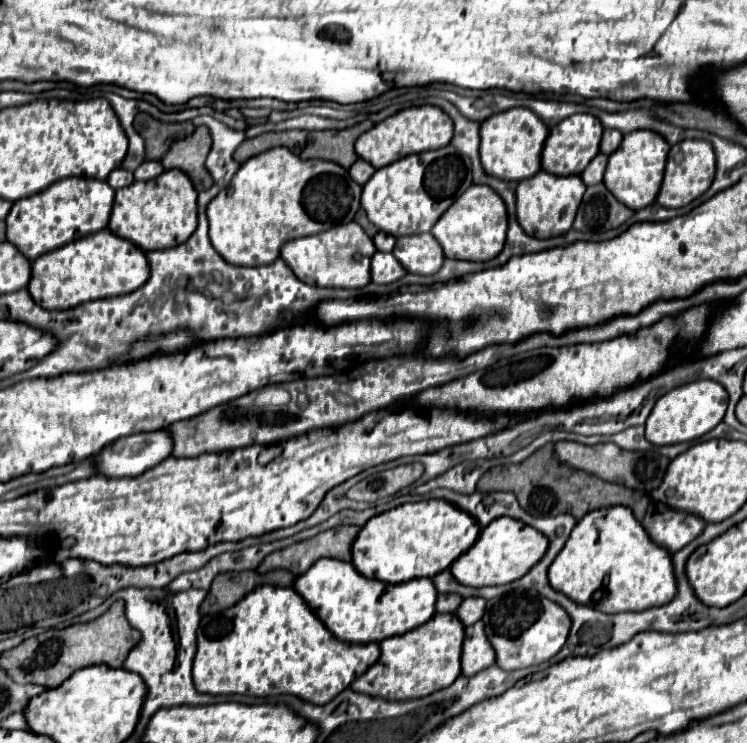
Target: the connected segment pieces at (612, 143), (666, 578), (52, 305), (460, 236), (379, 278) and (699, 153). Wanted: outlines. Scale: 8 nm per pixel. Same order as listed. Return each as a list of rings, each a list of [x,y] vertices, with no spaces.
[[[604,130],[602,134],[602,142],[600,142],[600,152],[604,154],[612,154],[622,142],[622,134],[618,130]]]
[[[624,506],[600,508],[600,510],[588,512],[588,516],[582,516],[576,522],[564,548],[550,564],[548,582],[556,592],[562,592],[572,602],[588,604],[590,608],[596,608],[604,614],[648,610],[660,604],[668,604],[676,594],[676,580],[674,580],[670,552],[654,544],[646,534],[646,530],[642,528],[642,524],[632,516],[630,508],[624,508]]]
[[[108,228],[88,234],[80,240],[74,240],[72,244],[66,244],[62,248],[56,248],[56,252],[48,252],[32,262],[32,278],[28,282],[28,292],[36,304],[44,306],[44,310],[68,310],[74,308],[76,304],[88,302],[88,300],[100,300],[100,298],[110,298],[116,294],[128,294],[136,288],[140,288],[148,280],[150,268],[144,252],[130,244],[128,240],[112,234]]]
[[[474,184],[456,198],[456,204],[452,204],[452,208],[444,212],[444,216],[440,216],[436,228],[432,228],[432,236],[440,242],[446,258],[484,262],[500,254],[500,250],[504,248],[506,230],[508,218],[502,198],[492,188]]]
[[[376,252],[370,264],[370,276],[376,284],[392,284],[406,276],[406,270],[398,264],[398,260],[390,252]]]
[[[682,140],[682,142],[674,144],[668,154],[664,180],[662,180],[656,202],[664,208],[680,208],[680,206],[690,204],[692,200],[696,200],[700,194],[704,194],[710,188],[710,184],[714,180],[714,172],[716,172],[716,158],[714,158],[714,150],[708,142]]]

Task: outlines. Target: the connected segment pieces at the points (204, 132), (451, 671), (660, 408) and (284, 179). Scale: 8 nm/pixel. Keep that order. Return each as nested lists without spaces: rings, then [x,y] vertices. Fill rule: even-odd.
[[[198,126],[194,130],[192,136],[176,140],[170,150],[164,154],[164,170],[172,170],[178,168],[184,174],[188,174],[188,178],[192,180],[194,188],[200,190],[208,190],[212,186],[212,178],[204,166],[206,156],[210,152],[210,134],[206,126]]]
[[[436,614],[432,620],[406,634],[392,636],[380,642],[380,658],[364,676],[356,678],[350,688],[368,696],[386,700],[422,698],[436,690],[450,686],[460,676],[460,648],[464,640],[464,626],[454,614]]]
[[[696,380],[660,396],[646,420],[646,438],[656,446],[688,442],[710,432],[726,412],[726,390],[714,380]]]
[[[272,148],[240,164],[228,188],[208,204],[210,242],[234,266],[272,264],[284,242],[354,220],[362,188],[336,162],[300,160],[288,148]]]

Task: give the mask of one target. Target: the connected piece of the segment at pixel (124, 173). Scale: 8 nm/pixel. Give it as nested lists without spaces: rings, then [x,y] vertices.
[[[116,168],[114,172],[110,172],[110,176],[106,178],[106,182],[108,182],[110,188],[118,190],[118,188],[130,186],[130,184],[134,182],[134,176],[132,176],[132,172],[128,172],[128,170],[124,170],[124,168]]]

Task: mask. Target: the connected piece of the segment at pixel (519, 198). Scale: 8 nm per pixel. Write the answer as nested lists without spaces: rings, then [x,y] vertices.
[[[540,170],[536,176],[522,180],[516,188],[516,218],[518,224],[528,232],[528,236],[536,238],[552,238],[562,236],[570,230],[580,200],[584,196],[584,182],[580,176],[554,176]]]

